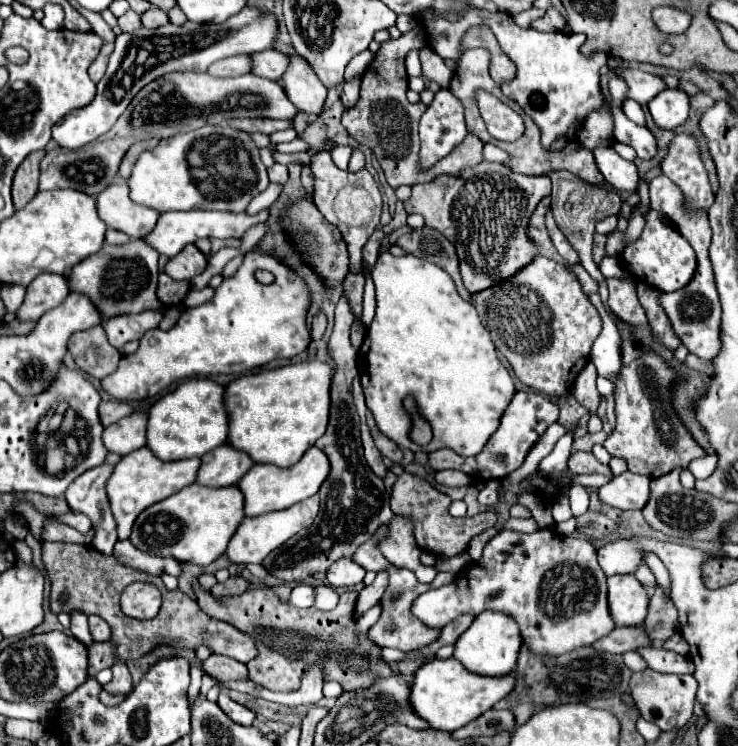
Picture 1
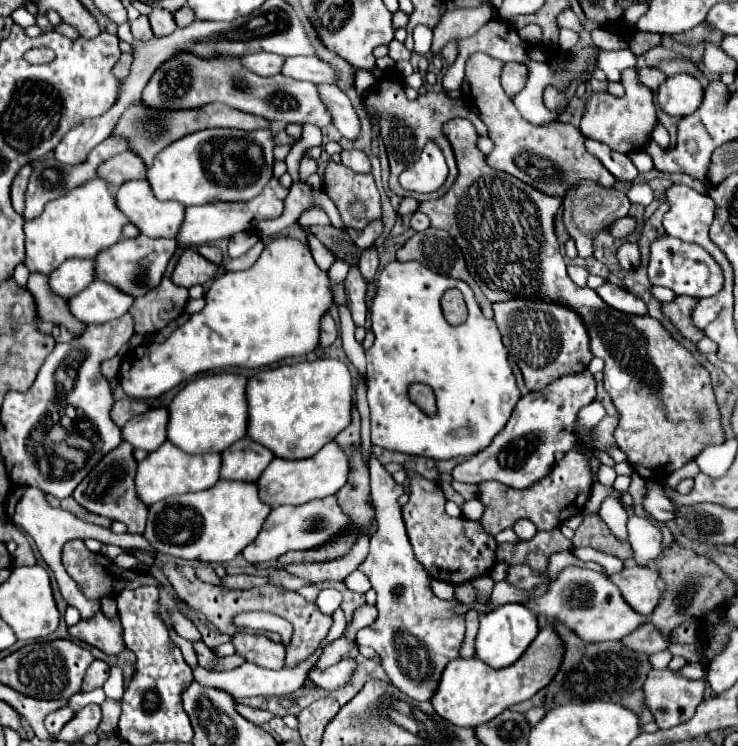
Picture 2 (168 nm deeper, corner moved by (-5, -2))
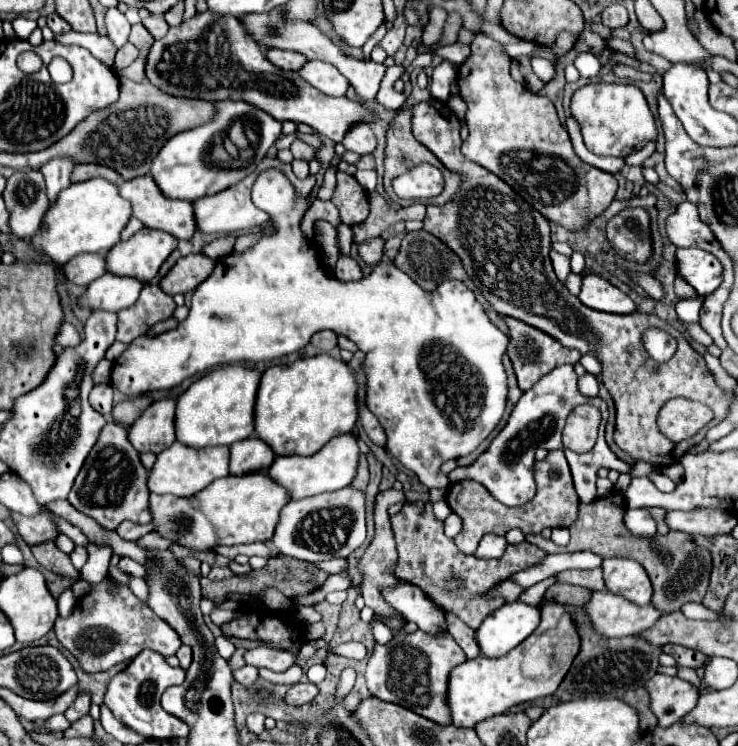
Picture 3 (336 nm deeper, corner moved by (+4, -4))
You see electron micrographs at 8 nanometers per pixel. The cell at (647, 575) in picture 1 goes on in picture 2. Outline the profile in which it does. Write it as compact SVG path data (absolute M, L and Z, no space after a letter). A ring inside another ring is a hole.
M631 515L627 521L627 535L639 565L651 565L653 559L661 553L661 531L647 517Z

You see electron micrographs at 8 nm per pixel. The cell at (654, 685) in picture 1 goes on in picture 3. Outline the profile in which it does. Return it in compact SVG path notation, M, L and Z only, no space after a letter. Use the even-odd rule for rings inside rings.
M656 673L646 681L644 689L650 693L650 709L660 727L670 727L680 721L698 701L698 689L680 677Z

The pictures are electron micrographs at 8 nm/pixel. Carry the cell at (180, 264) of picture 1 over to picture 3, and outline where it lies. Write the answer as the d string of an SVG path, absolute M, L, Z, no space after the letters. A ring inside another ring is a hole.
M206 255L180 257L168 275L160 281L160 287L170 295L194 291L212 273L214 265L216 261Z

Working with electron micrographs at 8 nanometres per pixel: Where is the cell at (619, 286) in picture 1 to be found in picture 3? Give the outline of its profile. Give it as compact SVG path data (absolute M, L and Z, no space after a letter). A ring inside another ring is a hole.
M586 275L582 277L582 289L580 295L584 305L590 305L592 309L598 311L608 311L608 313L634 313L636 305L634 301L622 293L618 287L608 283L606 279L598 275Z

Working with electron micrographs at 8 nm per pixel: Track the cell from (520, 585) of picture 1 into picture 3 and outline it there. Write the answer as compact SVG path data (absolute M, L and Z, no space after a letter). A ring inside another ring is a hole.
M592 591L582 611L600 637L636 635L660 619L660 611L652 605L638 607L610 591Z

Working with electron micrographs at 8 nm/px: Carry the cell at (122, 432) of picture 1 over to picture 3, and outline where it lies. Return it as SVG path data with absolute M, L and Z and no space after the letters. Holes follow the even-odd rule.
M174 399L154 401L128 429L128 441L138 453L160 453L174 443Z

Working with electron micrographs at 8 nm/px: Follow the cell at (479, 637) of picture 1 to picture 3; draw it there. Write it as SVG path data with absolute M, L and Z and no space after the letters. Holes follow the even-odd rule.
M520 601L504 603L500 609L490 613L476 631L480 653L486 657L502 657L510 653L538 627L538 615L538 607Z

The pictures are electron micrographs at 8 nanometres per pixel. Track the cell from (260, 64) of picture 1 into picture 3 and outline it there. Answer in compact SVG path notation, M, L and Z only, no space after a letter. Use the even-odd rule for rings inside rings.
M306 61L302 69L298 69L300 77L304 81L310 81L318 91L332 95L332 97L342 97L348 89L348 79L330 63L324 61Z

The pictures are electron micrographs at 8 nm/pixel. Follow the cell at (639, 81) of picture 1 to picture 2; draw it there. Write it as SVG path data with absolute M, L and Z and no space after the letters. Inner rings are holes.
M635 67L627 69L621 79L623 79L623 87L625 87L623 97L613 97L611 93L601 91L601 93L593 93L585 101L585 111L583 111L579 129L585 137L605 143L613 151L633 153L633 151L641 151L647 147L647 143L651 141L649 135L657 127L659 121L654 103L654 93L651 93L649 87L643 87L643 83L639 83L637 69Z

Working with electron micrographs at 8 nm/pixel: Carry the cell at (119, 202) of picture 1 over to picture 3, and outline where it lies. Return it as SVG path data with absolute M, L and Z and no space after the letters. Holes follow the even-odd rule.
M149 174L142 175L138 179L130 179L124 181L120 185L120 195L130 201L132 205L132 217L140 219L144 223L144 227L148 229L158 229L164 233L170 233L176 239L190 239L196 231L196 223L194 223L194 211L192 211L192 203L190 201L174 201L174 199L166 199L160 189L154 185L154 179Z

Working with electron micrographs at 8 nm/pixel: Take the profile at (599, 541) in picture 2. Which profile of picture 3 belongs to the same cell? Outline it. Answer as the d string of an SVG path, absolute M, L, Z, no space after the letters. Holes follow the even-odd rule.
M610 493L604 499L594 499L592 503L579 505L577 521L568 529L570 542L564 547L568 552L592 551L604 559L624 557L638 561L656 589L652 595L652 605L662 613L680 611L682 605L696 601L700 603L708 589L708 577L712 569L712 559L706 549L694 547L690 535L680 531L670 531L668 535L654 535L648 539L636 539L624 527L624 497Z

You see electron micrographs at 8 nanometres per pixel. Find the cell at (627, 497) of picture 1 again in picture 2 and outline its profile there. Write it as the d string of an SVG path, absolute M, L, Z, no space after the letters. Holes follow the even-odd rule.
M647 481L647 497L645 497L645 511L661 523L669 523L677 517L673 503L667 501L661 487L653 481Z

